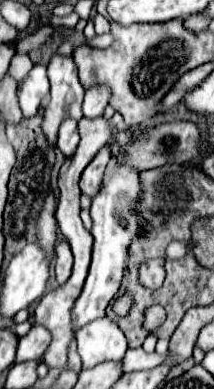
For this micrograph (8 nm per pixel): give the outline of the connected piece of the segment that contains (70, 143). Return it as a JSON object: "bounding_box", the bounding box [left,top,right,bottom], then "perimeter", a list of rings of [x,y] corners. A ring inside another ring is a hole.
{"bounding_box":[57,119,79,155],"perimeter":[[[63,119],[59,125],[59,135],[57,135],[57,147],[63,155],[73,155],[75,147],[79,143],[79,129],[77,129],[77,119]]]}

